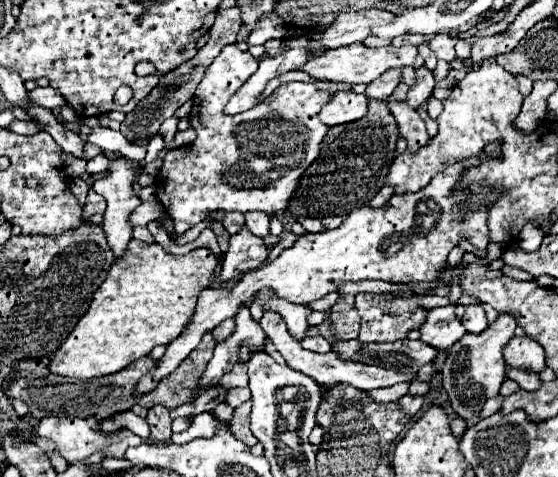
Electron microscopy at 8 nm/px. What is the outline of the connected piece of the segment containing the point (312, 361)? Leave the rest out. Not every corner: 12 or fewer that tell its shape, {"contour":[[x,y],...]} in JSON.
{"contour":[[276,312],[260,326],[286,364],[320,386],[352,384],[376,390],[414,382],[396,372],[344,362],[334,352],[314,354],[290,336]]}

